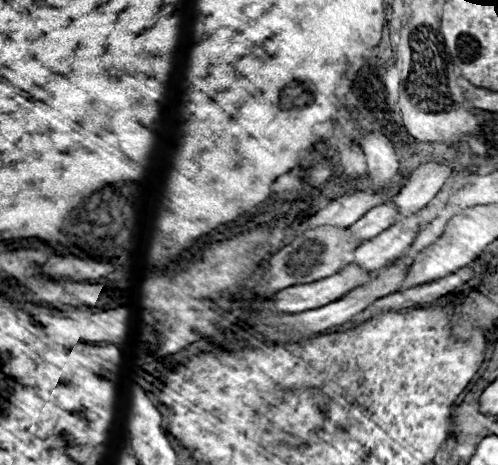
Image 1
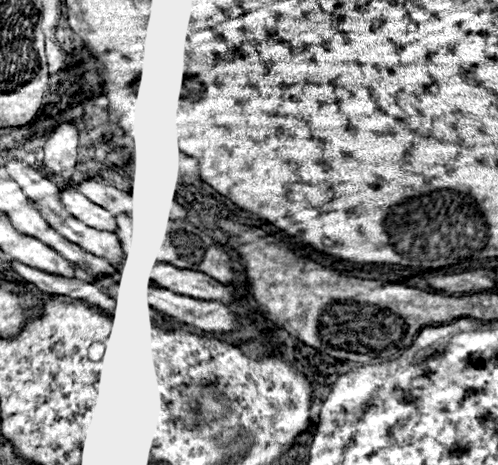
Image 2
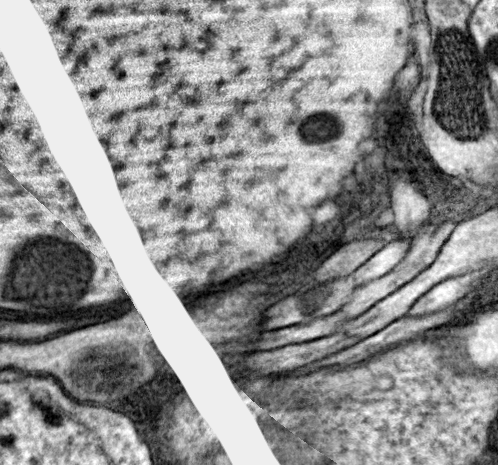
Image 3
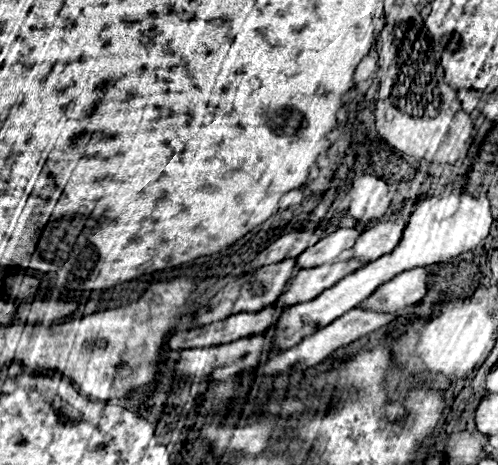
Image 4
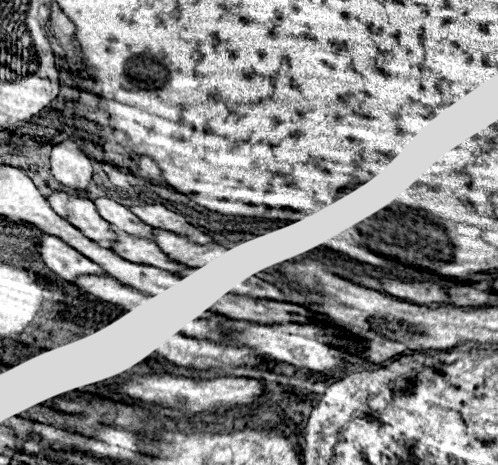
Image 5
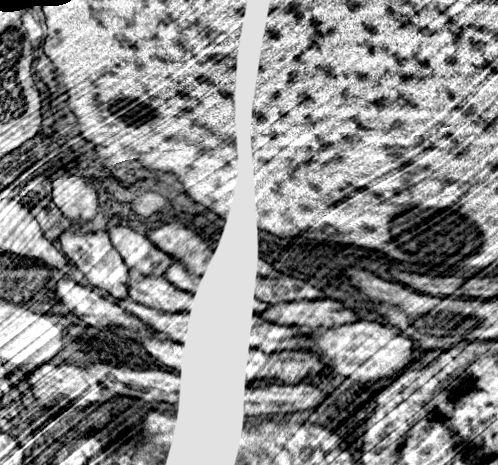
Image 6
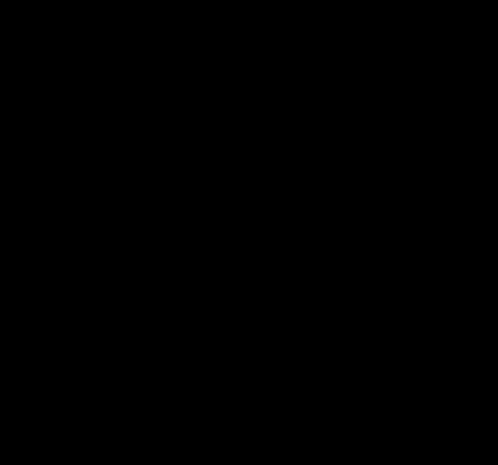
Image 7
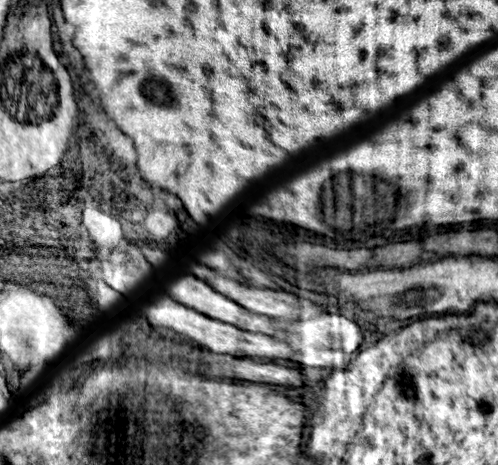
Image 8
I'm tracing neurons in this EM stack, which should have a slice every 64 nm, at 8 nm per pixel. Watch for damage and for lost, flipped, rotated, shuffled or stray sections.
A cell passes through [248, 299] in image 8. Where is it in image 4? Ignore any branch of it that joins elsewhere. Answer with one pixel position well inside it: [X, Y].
[220, 333]

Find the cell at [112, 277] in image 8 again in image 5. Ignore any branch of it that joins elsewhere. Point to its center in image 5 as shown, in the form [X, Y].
[78, 211]

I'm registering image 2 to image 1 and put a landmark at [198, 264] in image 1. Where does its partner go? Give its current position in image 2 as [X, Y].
[275, 251]

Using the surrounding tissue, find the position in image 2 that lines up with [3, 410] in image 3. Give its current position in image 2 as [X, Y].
[472, 359]

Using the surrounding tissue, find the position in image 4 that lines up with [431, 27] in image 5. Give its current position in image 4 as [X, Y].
[17, 52]

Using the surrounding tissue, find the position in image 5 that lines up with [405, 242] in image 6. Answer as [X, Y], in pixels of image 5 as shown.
[372, 242]

